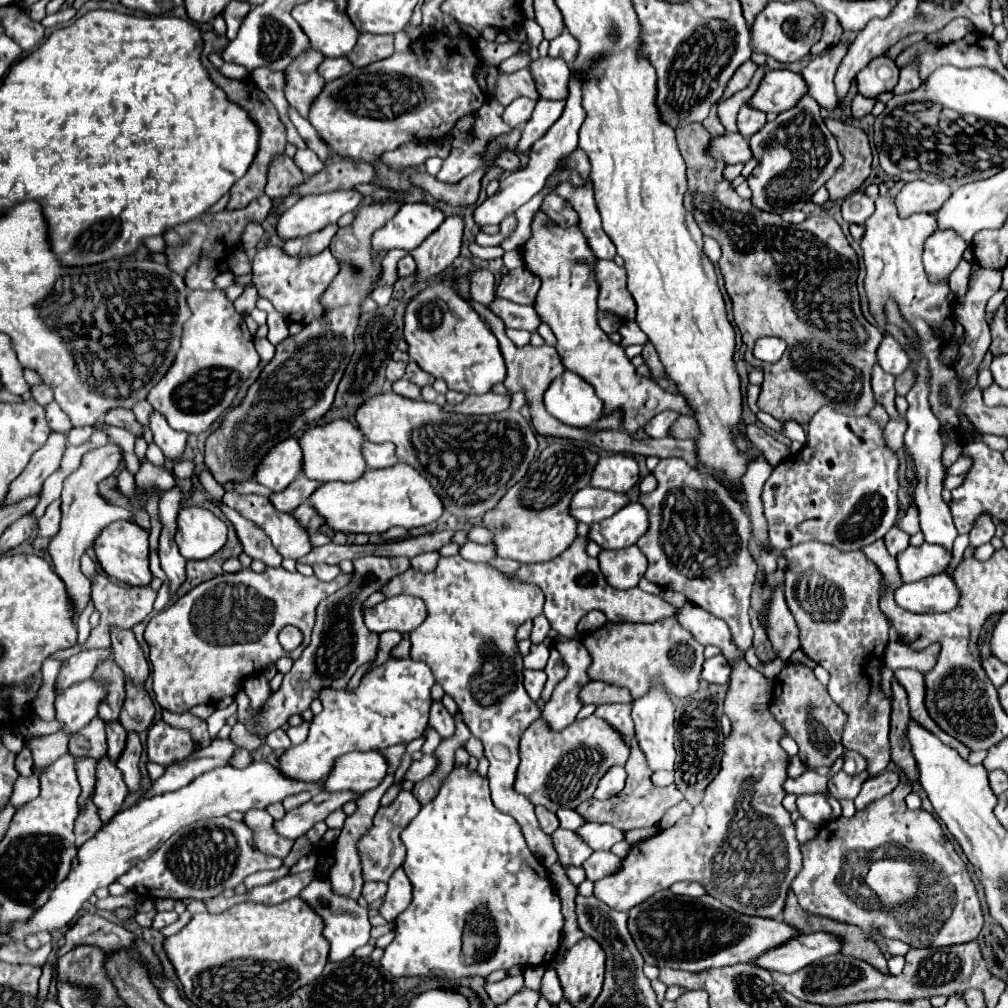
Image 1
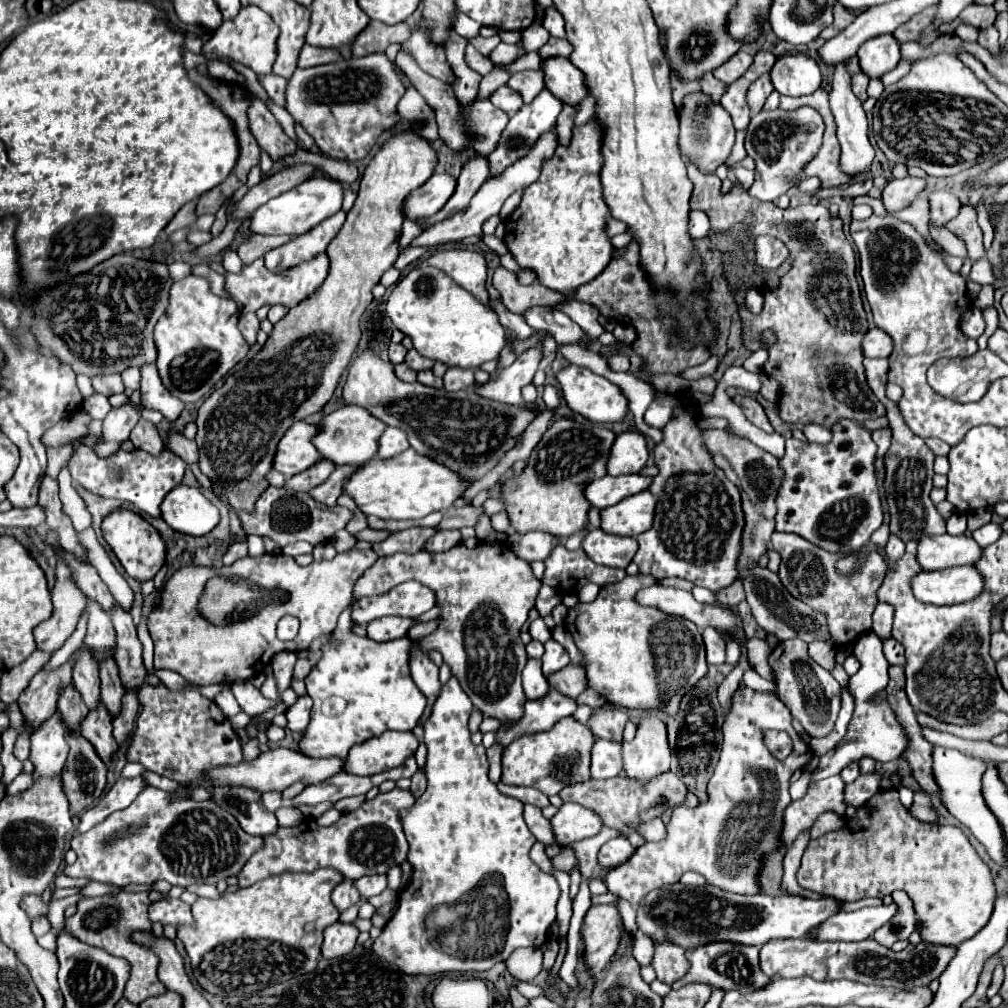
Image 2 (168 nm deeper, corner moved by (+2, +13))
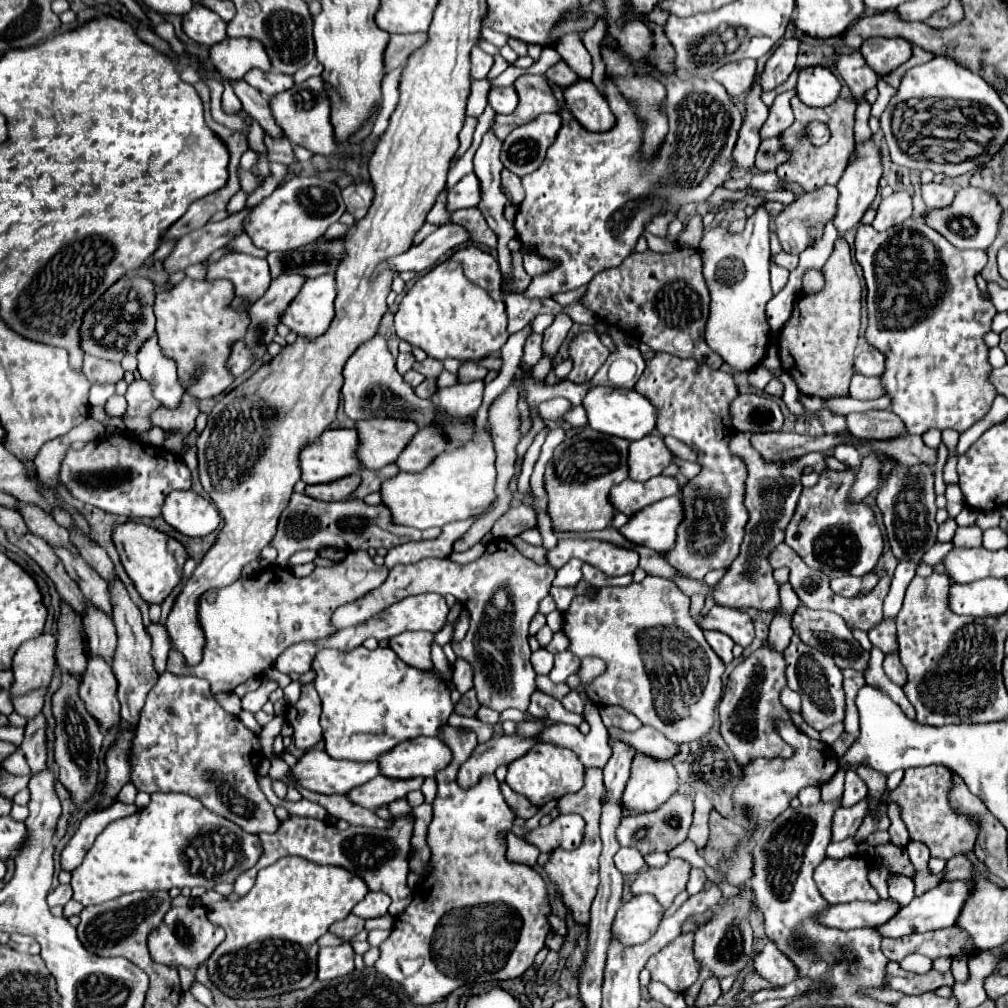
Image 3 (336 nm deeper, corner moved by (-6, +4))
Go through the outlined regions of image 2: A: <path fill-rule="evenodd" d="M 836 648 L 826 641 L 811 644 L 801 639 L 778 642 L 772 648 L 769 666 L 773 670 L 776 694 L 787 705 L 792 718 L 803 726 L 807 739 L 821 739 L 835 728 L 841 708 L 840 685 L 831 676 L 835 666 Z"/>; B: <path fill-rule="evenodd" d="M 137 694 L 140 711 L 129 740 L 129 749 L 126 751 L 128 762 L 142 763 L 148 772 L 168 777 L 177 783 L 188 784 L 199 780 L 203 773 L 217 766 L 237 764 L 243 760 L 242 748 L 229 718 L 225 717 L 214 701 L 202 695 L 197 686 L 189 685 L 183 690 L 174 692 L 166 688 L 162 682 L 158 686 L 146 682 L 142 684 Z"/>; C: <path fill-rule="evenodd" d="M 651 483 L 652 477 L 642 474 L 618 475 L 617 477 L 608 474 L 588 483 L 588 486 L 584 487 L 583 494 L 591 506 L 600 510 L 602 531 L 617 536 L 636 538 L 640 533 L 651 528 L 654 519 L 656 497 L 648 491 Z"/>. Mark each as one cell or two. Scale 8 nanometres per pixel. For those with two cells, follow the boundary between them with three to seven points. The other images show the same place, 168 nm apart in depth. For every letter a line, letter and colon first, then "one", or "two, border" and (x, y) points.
A: two, border (808, 644), (807, 653), (829, 671)
B: one
C: two, border (647, 490), (630, 494), (600, 510)

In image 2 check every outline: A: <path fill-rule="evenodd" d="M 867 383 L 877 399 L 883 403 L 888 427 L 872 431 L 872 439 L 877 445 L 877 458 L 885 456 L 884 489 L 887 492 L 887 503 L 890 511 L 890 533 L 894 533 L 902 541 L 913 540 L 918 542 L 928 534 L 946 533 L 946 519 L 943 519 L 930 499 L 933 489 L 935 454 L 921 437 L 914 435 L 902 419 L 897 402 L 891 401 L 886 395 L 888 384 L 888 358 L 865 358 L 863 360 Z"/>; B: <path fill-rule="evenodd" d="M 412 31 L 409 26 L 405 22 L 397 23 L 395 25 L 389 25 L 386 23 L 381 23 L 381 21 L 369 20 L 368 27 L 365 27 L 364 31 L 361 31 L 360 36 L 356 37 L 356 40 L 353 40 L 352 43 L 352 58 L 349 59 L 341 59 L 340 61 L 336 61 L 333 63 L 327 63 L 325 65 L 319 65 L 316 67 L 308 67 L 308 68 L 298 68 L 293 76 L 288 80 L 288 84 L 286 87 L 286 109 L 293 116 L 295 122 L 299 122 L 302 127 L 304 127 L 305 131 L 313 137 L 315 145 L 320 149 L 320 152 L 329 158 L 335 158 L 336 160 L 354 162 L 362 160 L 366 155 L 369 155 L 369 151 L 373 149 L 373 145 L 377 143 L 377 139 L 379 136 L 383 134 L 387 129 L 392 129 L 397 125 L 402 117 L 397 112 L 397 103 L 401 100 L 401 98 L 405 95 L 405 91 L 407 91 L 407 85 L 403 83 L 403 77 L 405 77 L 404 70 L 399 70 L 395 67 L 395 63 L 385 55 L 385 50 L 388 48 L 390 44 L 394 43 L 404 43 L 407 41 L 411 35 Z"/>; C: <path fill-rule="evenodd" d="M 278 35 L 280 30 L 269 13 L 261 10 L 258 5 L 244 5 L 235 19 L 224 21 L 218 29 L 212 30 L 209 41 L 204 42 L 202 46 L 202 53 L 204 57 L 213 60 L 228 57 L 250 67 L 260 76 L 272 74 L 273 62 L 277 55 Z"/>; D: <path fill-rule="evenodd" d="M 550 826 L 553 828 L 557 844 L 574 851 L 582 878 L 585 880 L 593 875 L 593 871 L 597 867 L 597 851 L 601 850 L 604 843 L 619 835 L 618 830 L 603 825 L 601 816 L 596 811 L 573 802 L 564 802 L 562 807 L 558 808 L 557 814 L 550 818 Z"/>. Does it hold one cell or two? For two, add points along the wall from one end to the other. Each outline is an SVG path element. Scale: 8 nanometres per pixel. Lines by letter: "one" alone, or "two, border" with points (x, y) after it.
A: two, border (889, 425), (891, 429), (891, 442), (885, 455)
B: two, border (383, 52), (377, 51), (352, 57)
C: one
D: two, border (603, 825), (596, 834), (565, 843), (562, 846)

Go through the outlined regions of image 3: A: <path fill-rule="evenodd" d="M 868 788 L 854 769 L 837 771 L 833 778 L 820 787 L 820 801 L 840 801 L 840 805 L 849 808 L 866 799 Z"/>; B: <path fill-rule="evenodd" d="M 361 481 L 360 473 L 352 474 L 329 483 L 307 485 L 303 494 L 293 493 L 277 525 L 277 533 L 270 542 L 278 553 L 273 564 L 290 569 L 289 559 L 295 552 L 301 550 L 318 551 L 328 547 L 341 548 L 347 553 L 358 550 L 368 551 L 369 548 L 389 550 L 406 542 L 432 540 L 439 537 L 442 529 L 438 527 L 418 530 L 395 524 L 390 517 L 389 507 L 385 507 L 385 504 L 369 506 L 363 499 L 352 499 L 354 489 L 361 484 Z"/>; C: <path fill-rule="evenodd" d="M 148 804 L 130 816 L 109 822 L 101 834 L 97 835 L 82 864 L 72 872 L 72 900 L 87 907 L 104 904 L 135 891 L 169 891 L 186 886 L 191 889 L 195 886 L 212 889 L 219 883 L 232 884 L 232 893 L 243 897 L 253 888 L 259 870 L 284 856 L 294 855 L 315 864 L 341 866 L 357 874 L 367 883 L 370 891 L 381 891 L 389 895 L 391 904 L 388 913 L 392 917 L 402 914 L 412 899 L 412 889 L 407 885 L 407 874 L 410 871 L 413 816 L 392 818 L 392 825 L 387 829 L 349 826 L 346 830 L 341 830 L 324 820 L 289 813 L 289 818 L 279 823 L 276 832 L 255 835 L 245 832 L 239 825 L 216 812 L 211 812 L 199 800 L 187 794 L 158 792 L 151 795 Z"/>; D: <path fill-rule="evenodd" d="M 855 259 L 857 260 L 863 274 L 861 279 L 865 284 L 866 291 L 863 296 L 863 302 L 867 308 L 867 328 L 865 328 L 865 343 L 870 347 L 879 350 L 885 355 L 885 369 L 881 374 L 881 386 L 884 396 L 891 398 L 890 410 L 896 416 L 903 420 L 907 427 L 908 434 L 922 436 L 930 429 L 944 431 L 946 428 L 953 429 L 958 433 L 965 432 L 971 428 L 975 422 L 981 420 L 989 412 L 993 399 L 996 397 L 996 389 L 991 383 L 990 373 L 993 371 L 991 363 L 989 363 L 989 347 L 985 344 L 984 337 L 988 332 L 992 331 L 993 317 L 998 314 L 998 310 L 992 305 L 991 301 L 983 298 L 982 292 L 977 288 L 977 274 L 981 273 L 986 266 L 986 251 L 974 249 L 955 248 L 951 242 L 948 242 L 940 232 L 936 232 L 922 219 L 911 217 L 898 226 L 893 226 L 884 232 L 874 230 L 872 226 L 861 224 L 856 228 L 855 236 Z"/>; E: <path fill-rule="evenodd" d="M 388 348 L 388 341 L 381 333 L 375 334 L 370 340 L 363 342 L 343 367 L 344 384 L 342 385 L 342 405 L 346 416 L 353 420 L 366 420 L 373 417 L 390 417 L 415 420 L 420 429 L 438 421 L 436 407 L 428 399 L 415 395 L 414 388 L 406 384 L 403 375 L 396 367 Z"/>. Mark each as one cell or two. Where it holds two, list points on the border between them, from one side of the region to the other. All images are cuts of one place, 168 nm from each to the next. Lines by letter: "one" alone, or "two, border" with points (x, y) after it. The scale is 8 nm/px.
A: two, border (846, 771), (843, 786), (840, 800)
B: two, border (305, 493), (321, 500), (351, 499)
C: two, border (258, 835), (263, 848), (260, 856), (251, 867), (243, 871), (232, 883)
D: one
E: one

